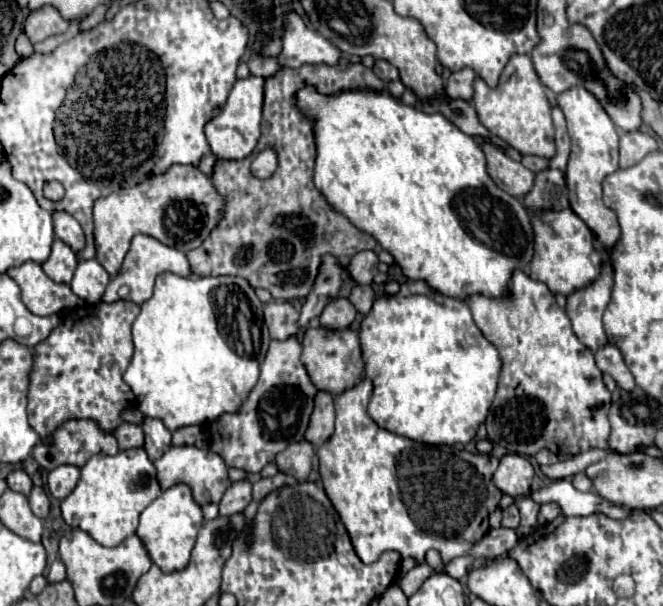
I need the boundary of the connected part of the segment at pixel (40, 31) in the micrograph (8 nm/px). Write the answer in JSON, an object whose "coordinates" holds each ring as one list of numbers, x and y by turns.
{"coordinates":[[50,5,30,11,30,15,24,21,24,33,32,43,44,41,46,37,52,37,56,33,64,33,64,29,68,29,68,21,62,19,58,9]]}

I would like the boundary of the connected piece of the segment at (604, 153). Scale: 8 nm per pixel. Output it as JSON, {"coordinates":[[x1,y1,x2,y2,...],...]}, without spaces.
{"coordinates":[[582,85,558,93,556,101,566,117,572,141,572,153,566,169,570,209,600,237,600,241,604,241,606,249,610,251,612,245,620,239,620,227,616,221,616,213,608,209,602,201,602,179,618,169,618,129,600,101]]}

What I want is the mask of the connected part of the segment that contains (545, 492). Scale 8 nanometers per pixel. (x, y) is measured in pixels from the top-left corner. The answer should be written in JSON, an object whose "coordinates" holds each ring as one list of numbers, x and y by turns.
{"coordinates":[[568,479,552,481,550,485,546,485,538,491,532,491,528,497,534,499,538,505,556,503,560,507,562,515,608,513,608,517,612,517,612,519,624,519,630,513,630,509,616,505,616,503,608,503,594,491,588,491,588,493,576,491]]}

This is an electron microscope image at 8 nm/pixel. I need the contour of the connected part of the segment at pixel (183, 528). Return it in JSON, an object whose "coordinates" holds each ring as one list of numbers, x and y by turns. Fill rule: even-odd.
{"coordinates":[[178,483,170,489,166,489,156,501,152,501,140,515,140,525,136,535,142,539,144,547,148,549,152,561,164,571,180,571,188,565,190,551,196,543,196,533,202,527,204,517,200,505,192,497,192,489,184,483]]}

